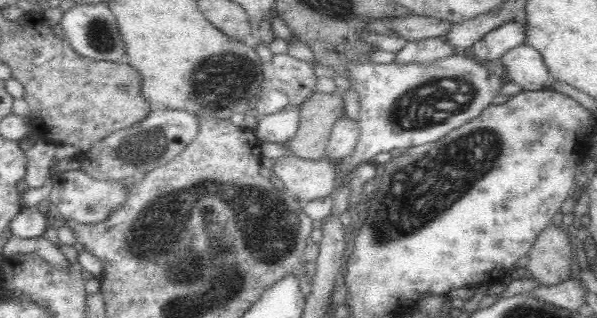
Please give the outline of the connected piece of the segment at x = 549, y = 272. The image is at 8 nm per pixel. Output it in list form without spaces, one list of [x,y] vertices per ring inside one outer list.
[[[550,223],[538,234],[527,253],[523,267],[539,285],[556,285],[573,276],[574,243],[568,238],[568,231]]]

